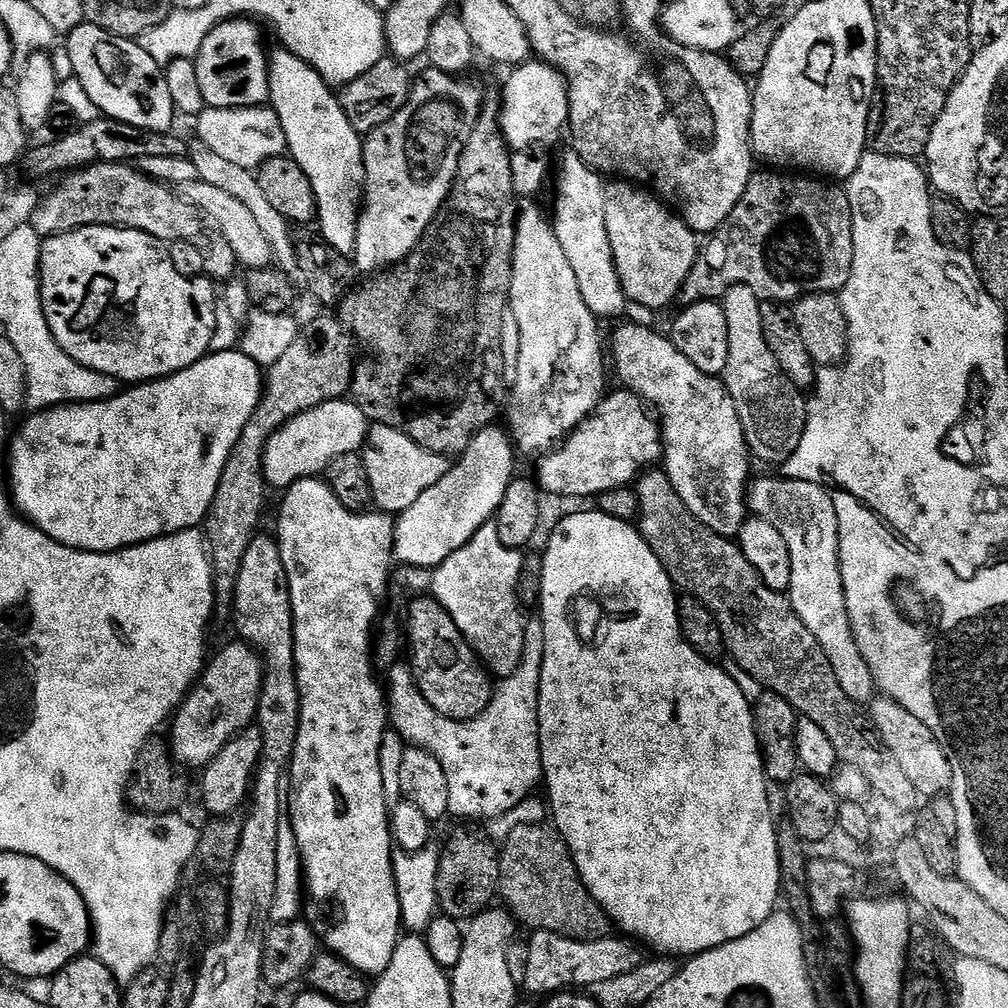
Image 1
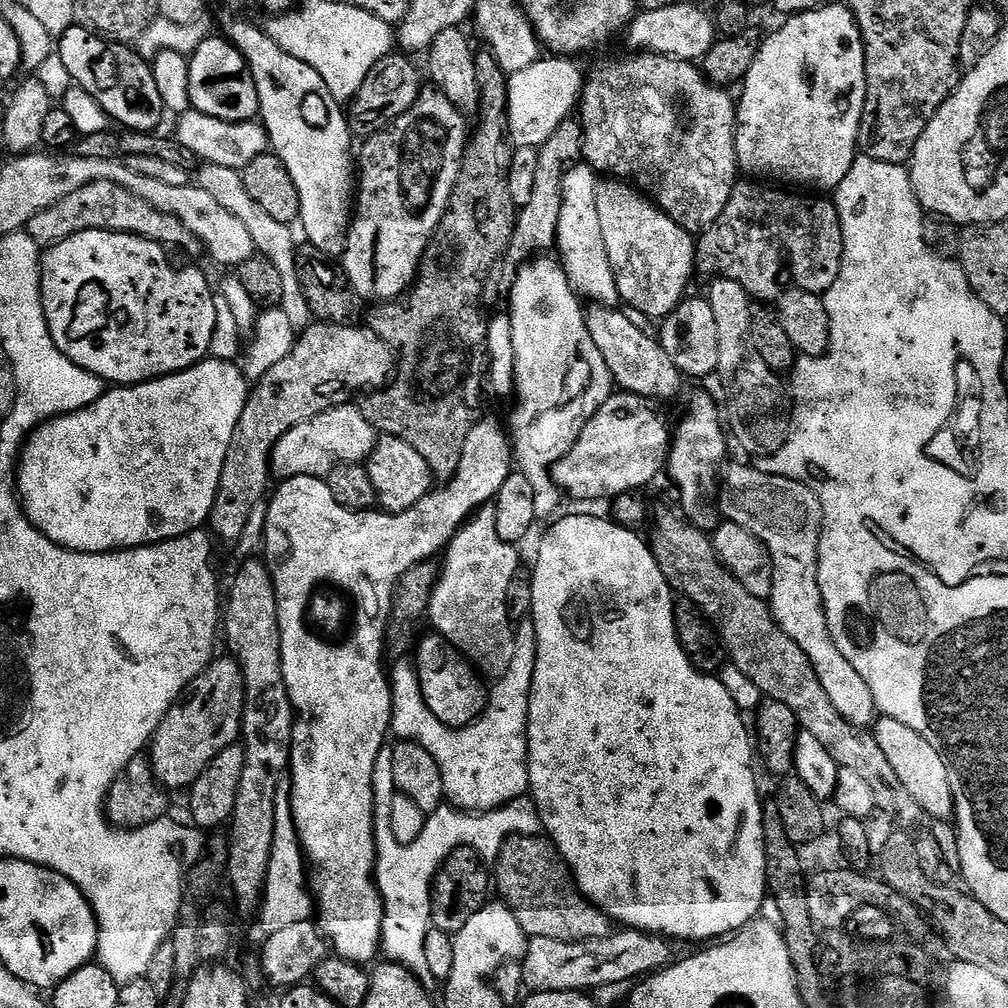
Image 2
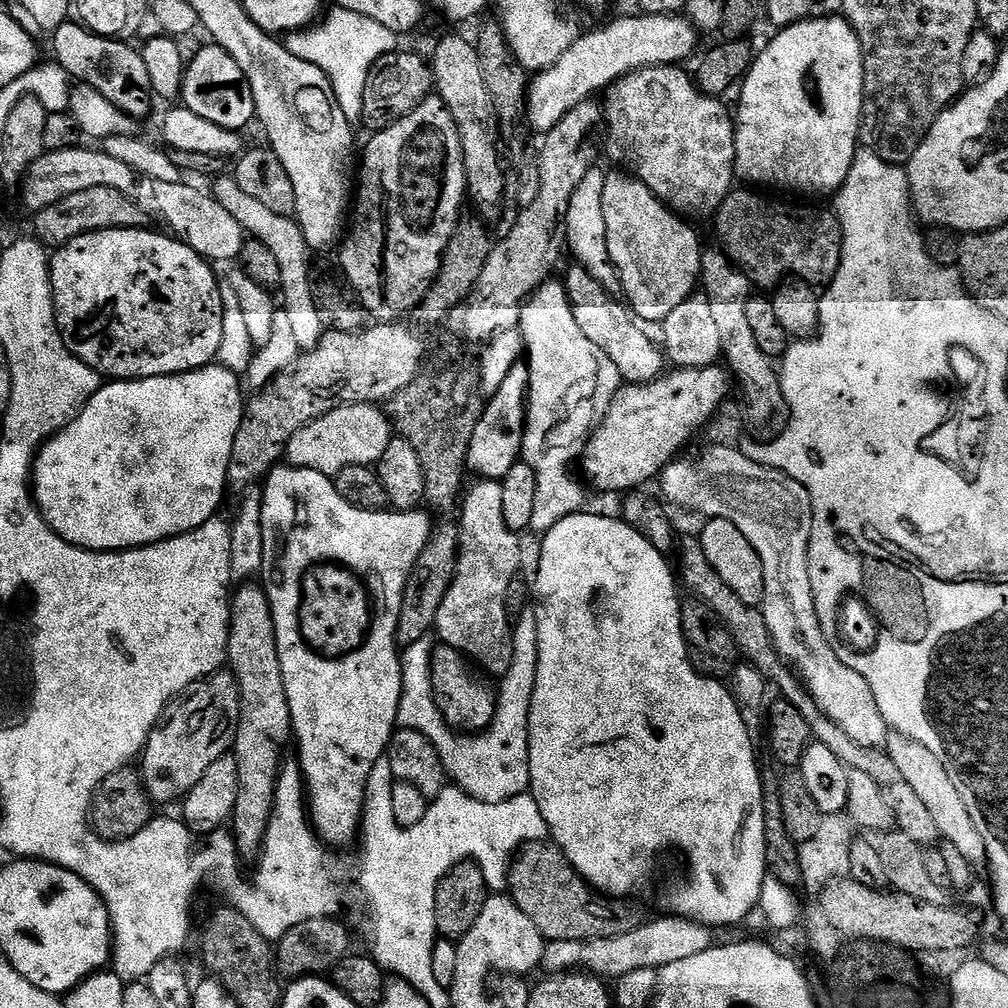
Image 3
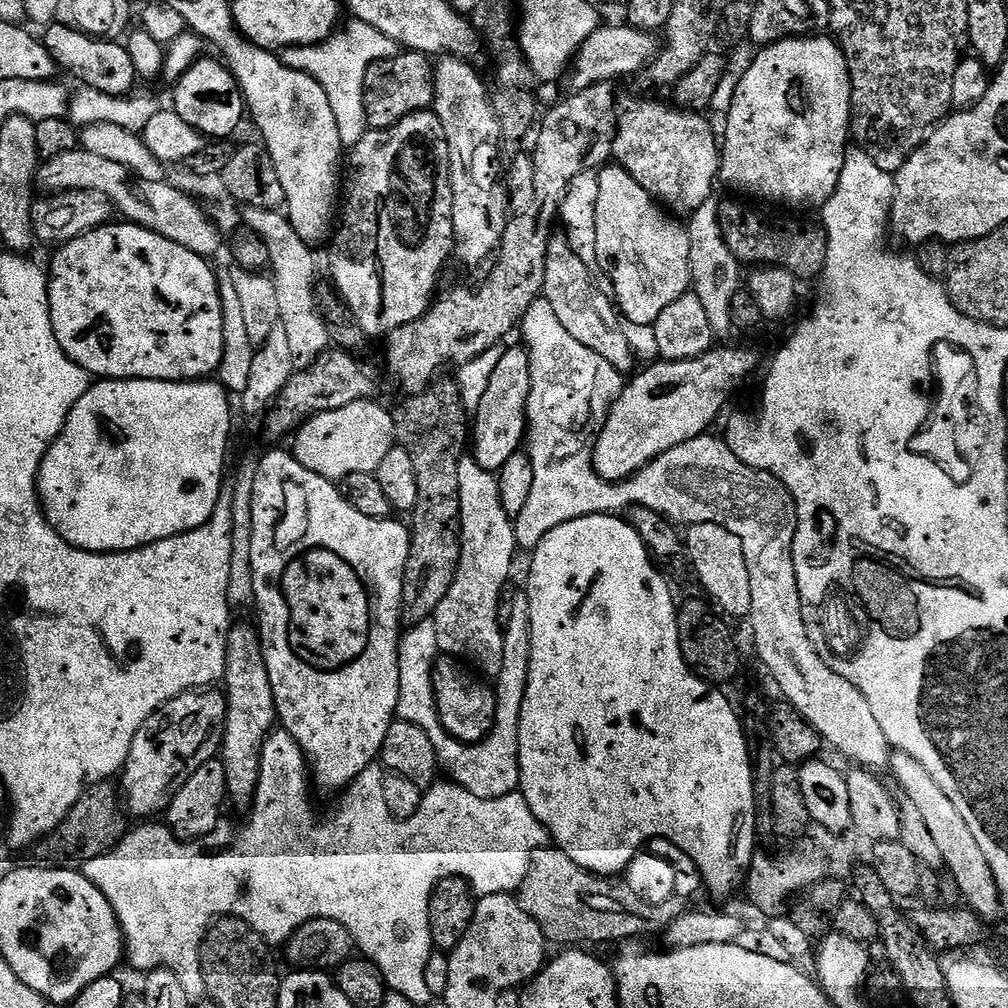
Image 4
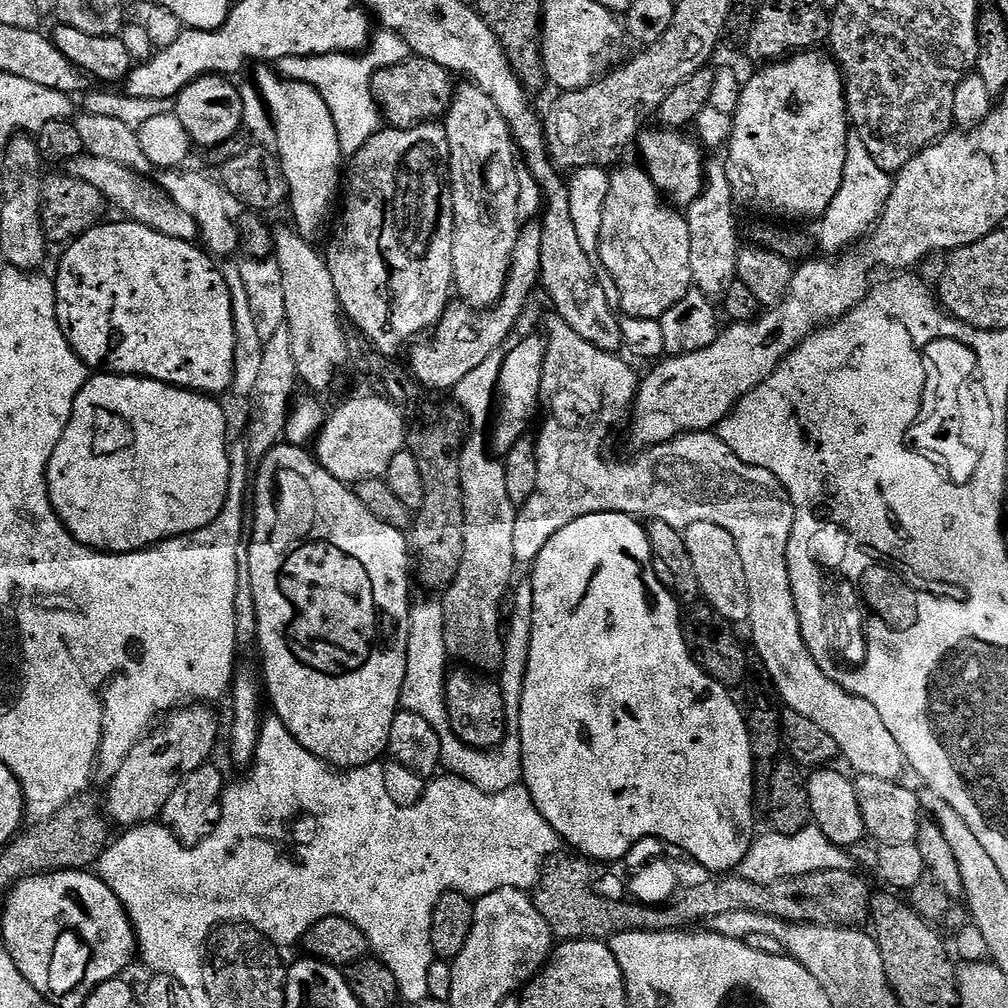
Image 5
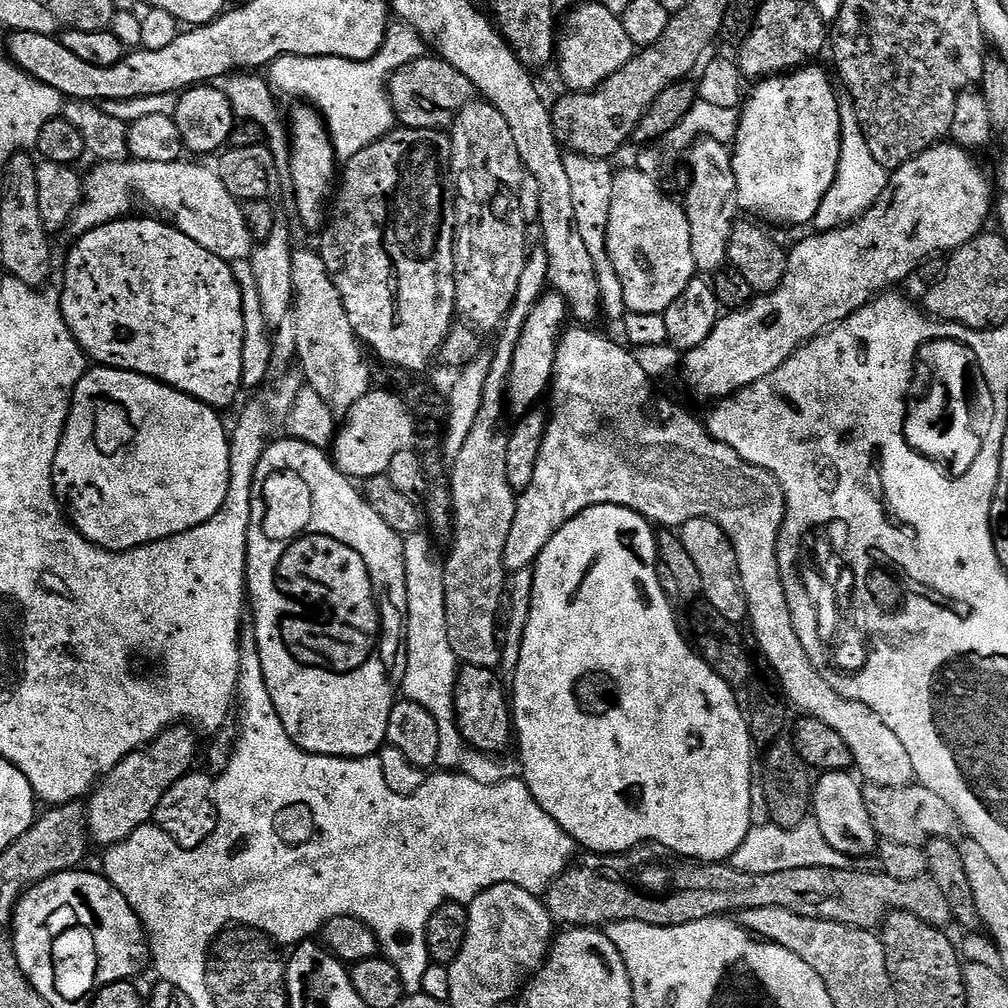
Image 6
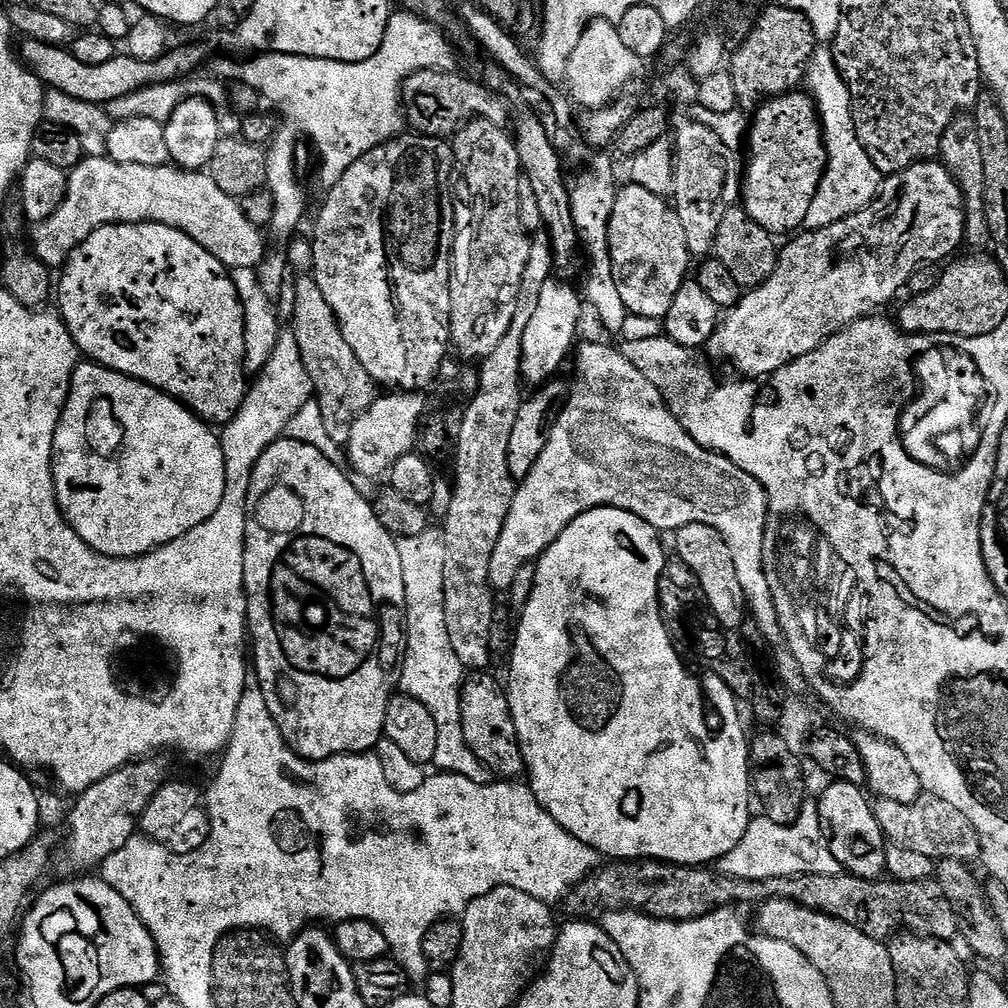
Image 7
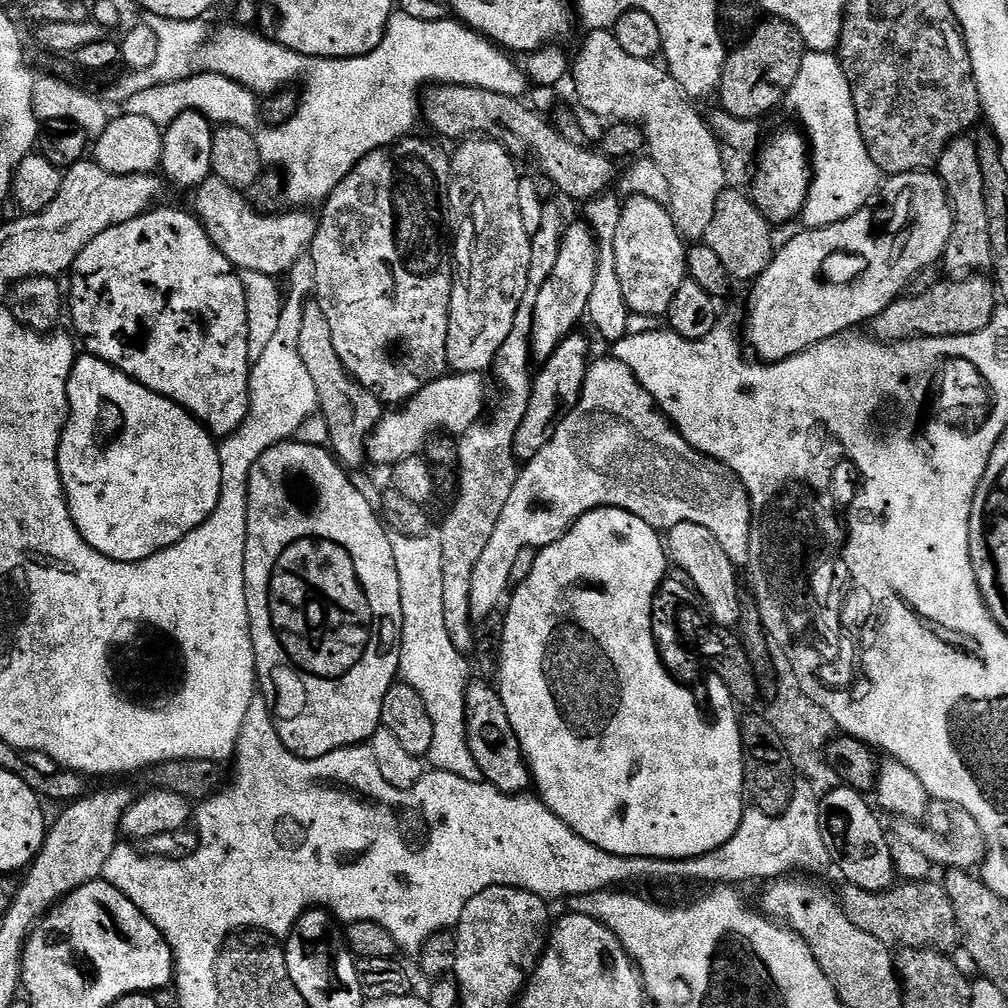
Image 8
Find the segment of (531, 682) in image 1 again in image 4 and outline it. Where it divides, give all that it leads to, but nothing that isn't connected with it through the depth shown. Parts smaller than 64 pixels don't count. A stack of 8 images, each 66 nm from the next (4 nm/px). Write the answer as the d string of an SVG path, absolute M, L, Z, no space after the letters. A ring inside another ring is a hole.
M520 594L520 597L512 604L512 617L507 617L504 628L505 638L505 668L498 677L498 707L496 709L496 724L492 727L492 732L486 739L478 744L466 744L461 740L454 739L445 730L441 722L440 715L436 708L436 691L433 690L433 676L435 673L435 663L440 656L438 646L438 634L435 621L424 621L413 625L402 637L400 644L400 688L399 704L396 707L397 719L408 721L411 724L421 726L427 731L427 737L434 744L437 752L437 759L449 772L451 779L465 788L470 794L478 798L493 800L502 798L517 791L520 787L520 766L522 763L522 753L520 751L521 742L521 714L522 706L525 702L525 694L528 689L529 662L532 660L532 623L530 622L530 602L527 595Z

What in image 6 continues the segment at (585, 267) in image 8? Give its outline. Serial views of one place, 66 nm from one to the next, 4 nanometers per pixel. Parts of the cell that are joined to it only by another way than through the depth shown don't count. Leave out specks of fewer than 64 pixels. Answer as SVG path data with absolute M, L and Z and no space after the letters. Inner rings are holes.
M551 290L545 291L535 306L530 310L526 322L522 326L522 334L518 334L518 346L514 346L514 362L510 362L510 378L508 379L508 395L506 397L506 408L512 412L516 418L523 418L541 403L540 399L545 399L549 391L552 375L554 374L554 358L558 354L558 342L562 329L569 323L570 313L568 303Z

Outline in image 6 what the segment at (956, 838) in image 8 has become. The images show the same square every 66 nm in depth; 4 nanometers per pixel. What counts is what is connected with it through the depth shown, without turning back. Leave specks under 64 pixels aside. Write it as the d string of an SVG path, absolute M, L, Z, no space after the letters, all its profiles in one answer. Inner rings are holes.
M865 783L863 789L866 810L880 840L902 842L906 846L924 846L930 840L947 840L958 832L954 810L945 800L938 798L934 790L923 786L887 788L869 783Z

